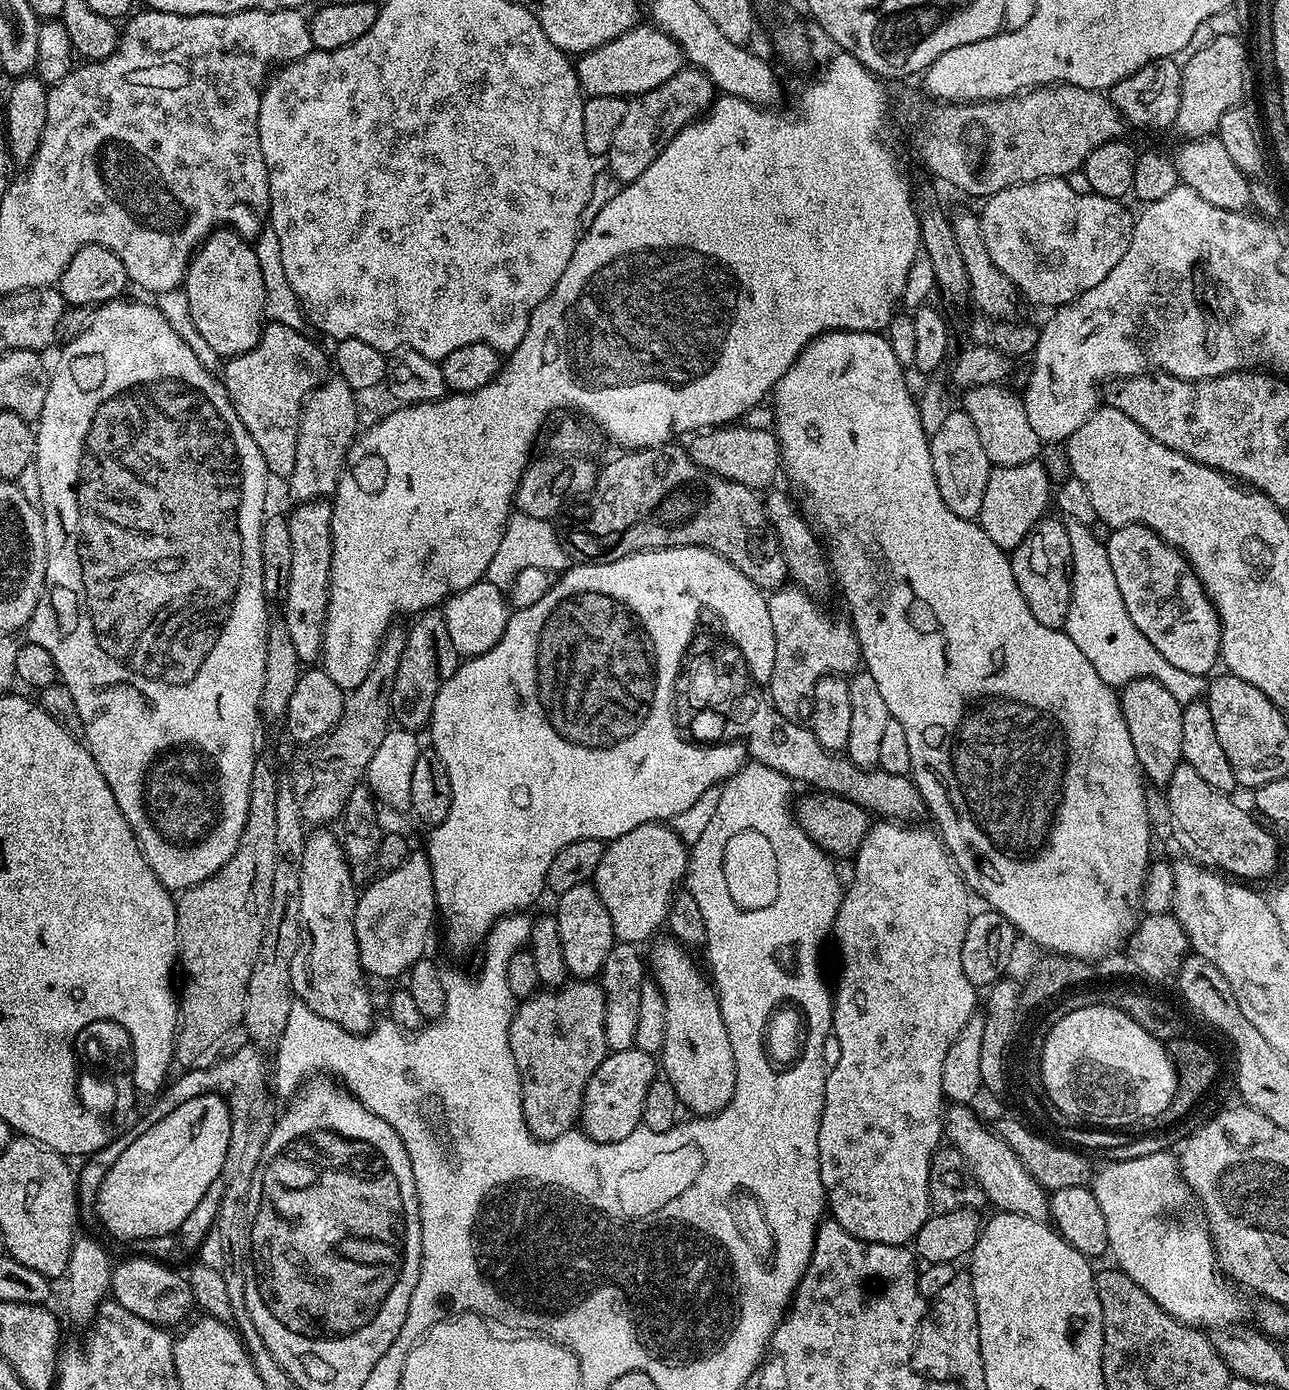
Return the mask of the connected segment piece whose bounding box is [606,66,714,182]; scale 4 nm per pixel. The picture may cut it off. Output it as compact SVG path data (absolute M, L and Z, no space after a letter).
M693 66L681 67L674 78L662 82L654 90L628 100L626 118L614 133L614 142L610 142L606 153L607 171L617 181L627 182L638 178L658 154L693 120L699 120L714 103L714 87L707 73Z

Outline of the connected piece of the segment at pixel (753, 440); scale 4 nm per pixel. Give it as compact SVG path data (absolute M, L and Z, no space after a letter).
M717 426L711 430L701 431L691 437L692 445L687 445L686 451L692 457L693 462L703 468L709 468L714 474L718 474L727 480L738 482L742 486L753 490L768 490L773 487L776 480L776 472L781 471L780 443L776 440L776 433L772 430L750 430L747 426Z

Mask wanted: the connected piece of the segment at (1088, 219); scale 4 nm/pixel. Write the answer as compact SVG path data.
M1050 178L998 190L998 194L983 201L984 212L979 213L982 238L986 238L986 250L990 250L994 266L1014 282L1023 299L1025 296L1032 304L1045 304L1049 310L1068 304L1098 286L1098 282L1118 266L1132 237L1134 216L1123 208L1120 200L1095 194L1079 196L1068 183L1064 178Z

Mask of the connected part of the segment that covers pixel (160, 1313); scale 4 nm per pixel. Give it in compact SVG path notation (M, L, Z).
M143 1254L135 1255L113 1267L111 1299L126 1306L130 1314L138 1314L138 1318L146 1318L146 1322L151 1324L183 1325L189 1319L188 1311L193 1311L194 1308L191 1286L187 1279L183 1275L179 1276L175 1267L162 1264L159 1260L150 1260Z

